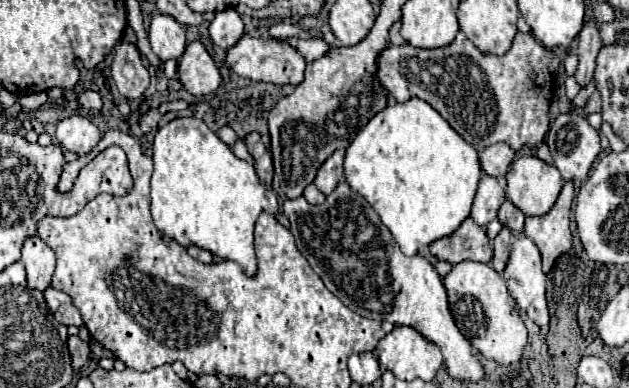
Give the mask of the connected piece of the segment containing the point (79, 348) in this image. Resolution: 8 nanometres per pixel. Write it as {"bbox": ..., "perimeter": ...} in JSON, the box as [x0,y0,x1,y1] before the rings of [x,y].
{"bbox":[68,336,90,372],"perimeter":[[[70,336],[68,338],[68,350],[70,350],[70,358],[72,358],[72,368],[78,372],[84,364],[88,364],[88,354],[90,354],[90,346],[86,342],[82,342],[78,336]]]}

